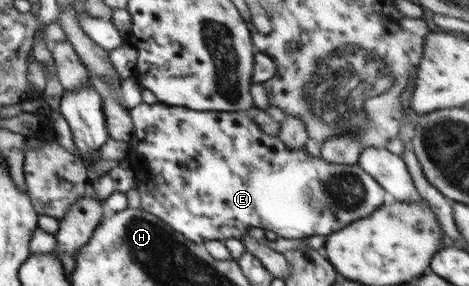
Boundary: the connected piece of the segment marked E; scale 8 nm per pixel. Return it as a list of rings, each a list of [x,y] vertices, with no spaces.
[[[141,102],[129,110],[134,131],[127,160],[141,169],[137,184],[150,184],[157,195],[141,195],[141,208],[156,215],[181,236],[203,244],[205,241],[240,239],[249,227],[270,229],[277,236],[301,239],[328,236],[345,225],[363,219],[383,203],[385,190],[357,164],[331,163],[321,156],[309,156],[305,146],[290,149],[275,135],[263,133],[246,111],[199,111],[161,102]]]

